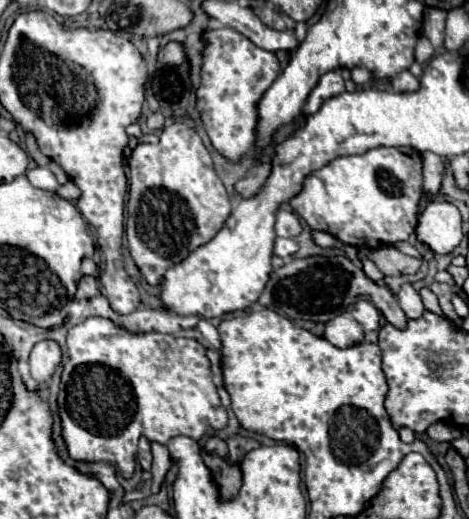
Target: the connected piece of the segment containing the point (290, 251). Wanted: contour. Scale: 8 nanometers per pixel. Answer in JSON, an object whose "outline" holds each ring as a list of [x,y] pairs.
{"outline":[[[277,237],[275,239],[275,247],[273,247],[273,253],[283,257],[283,259],[291,259],[295,253],[297,253],[299,247],[295,247],[295,241],[293,239],[281,239]]]}

